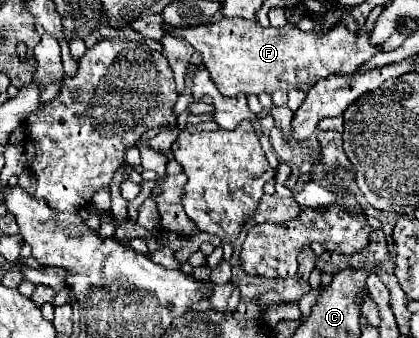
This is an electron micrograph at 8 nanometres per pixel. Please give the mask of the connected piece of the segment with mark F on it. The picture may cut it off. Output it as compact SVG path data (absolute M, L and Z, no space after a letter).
M223 18L215 24L211 22L185 30L165 26L165 30L183 36L183 40L203 56L203 66L209 70L215 86L229 98L237 94L273 94L275 90L307 92L321 78L333 74L333 70L351 74L371 56L381 52L381 46L371 44L371 34L349 32L343 24L335 24L329 32L303 32L289 22L281 28L263 28L257 22L245 22L243 18Z

